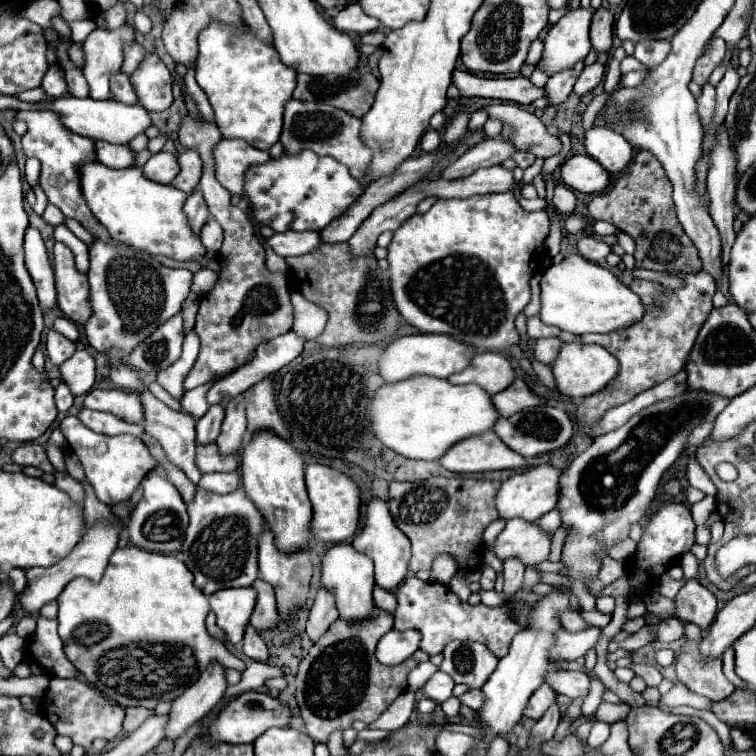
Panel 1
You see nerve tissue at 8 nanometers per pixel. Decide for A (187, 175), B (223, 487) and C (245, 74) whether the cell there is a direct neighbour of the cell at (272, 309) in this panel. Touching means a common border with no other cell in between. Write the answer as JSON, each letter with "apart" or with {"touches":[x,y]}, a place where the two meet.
{"A":{"touches":[201,164]},"B":"apart","C":{"touches":[218,128]}}

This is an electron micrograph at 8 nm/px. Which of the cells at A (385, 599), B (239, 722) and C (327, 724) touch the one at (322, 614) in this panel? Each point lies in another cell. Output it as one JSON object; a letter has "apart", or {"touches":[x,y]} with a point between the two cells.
{"A":"apart","B":"apart","C":{"touches":[326,629]}}

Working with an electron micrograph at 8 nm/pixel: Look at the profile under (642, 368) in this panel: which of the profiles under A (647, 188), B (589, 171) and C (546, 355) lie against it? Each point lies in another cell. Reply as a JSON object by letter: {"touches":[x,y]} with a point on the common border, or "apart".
{"A":{"touches":[687,272]},"B":"apart","C":"apart"}

